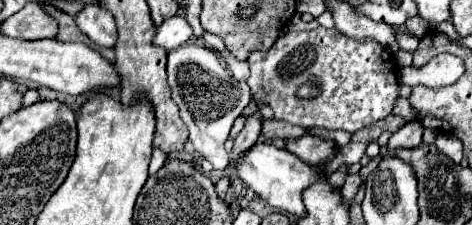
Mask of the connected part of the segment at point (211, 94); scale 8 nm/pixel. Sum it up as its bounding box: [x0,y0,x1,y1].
[168,45,252,171]

